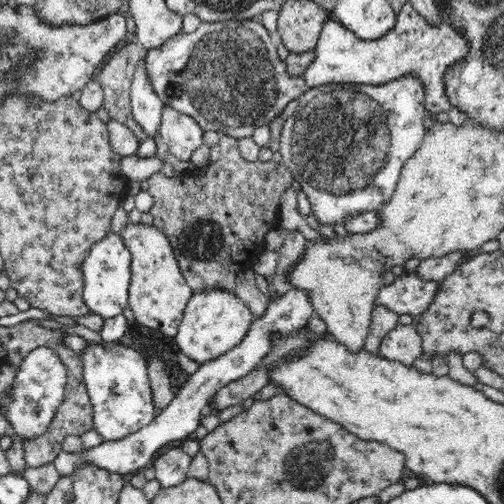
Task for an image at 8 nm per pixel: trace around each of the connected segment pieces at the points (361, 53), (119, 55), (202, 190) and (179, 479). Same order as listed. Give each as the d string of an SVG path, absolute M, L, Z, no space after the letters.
M409 3L402 6L400 14L392 30L374 41L362 41L344 25L333 17L329 17L314 48L314 60L303 72L307 90L324 85L365 84L372 87L386 84L408 72L417 74L425 84L426 112L437 116L441 112L448 113L448 103L442 76L456 62L466 57L469 47L452 26L443 18L438 23L430 23L422 17Z
M135 41L120 48L103 64L97 81L104 93L103 107L111 120L128 127L138 142L146 140L146 133L131 115L131 86L138 63L144 58L141 46Z
M221 134L218 148L219 159L208 168L195 171L191 175L173 177L166 177L163 171L158 171L147 178L148 191L154 199L154 204L149 209L153 216L153 225L168 237L180 265L180 272L194 293L225 287L234 292L234 274L240 266L257 260L264 250L266 234L279 226L278 210L282 193L286 192L293 180L293 175L282 163L246 160L234 137Z
M170 449L153 462L155 478L163 488L178 486L187 480L191 462L191 457L182 449Z

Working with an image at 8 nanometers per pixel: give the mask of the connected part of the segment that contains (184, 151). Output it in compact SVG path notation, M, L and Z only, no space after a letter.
M164 108L159 135L169 151L181 161L190 161L192 155L204 141L204 130L194 118L181 114L172 108Z

